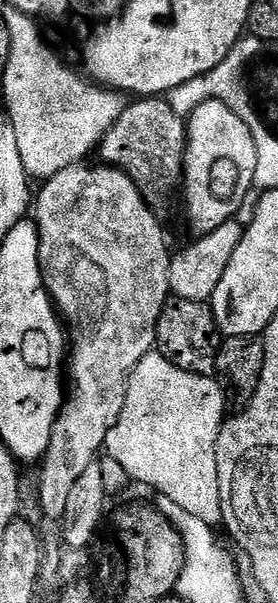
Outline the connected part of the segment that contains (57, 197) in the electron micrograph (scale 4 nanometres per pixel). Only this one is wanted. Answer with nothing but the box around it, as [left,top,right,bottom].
[32,162,172,521]

